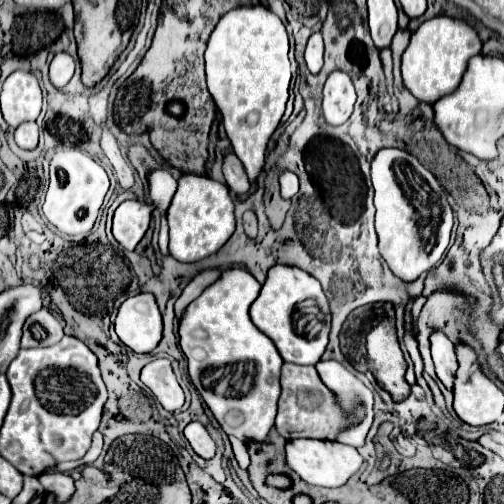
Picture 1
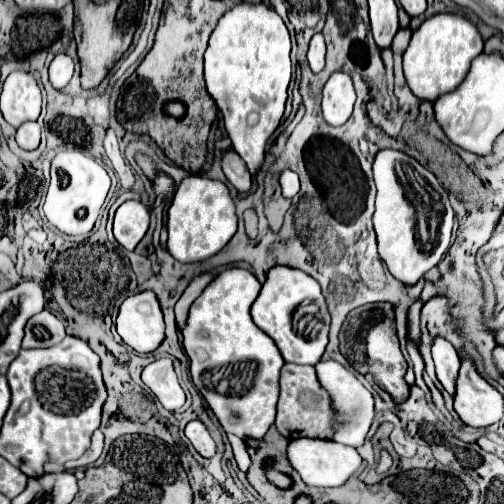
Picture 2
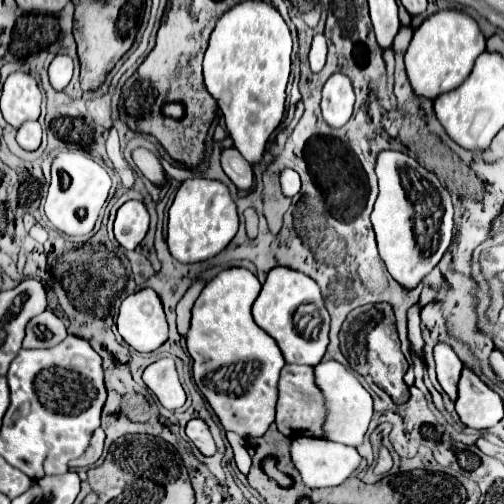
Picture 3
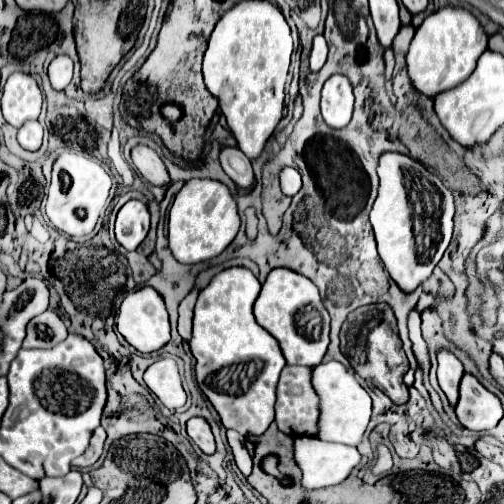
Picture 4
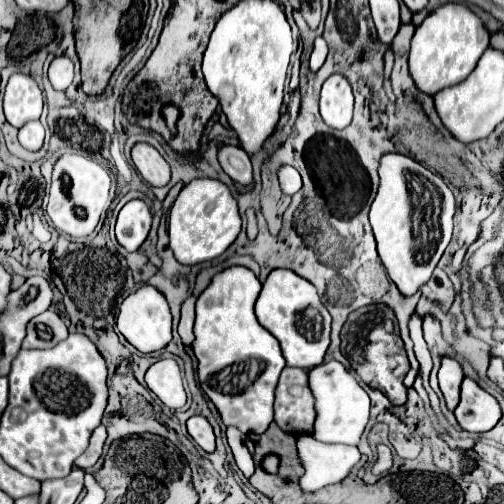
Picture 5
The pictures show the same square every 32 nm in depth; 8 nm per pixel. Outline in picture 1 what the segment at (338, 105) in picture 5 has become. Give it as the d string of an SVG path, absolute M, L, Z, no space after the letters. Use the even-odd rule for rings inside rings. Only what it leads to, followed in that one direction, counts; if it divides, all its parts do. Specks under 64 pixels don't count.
M334 70L324 84L322 108L326 122L332 126L344 124L352 114L354 102L356 102L356 92L350 76L346 72Z

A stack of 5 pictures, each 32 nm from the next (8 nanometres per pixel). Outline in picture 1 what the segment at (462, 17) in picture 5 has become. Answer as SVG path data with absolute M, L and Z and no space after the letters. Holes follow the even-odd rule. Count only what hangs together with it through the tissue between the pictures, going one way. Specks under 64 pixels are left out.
M436 16L432 20L426 20L410 40L410 46L402 54L402 80L404 86L412 92L412 96L418 102L434 104L442 96L452 94L466 70L466 64L472 56L480 54L482 42L478 34L464 22L448 18L448 16Z

